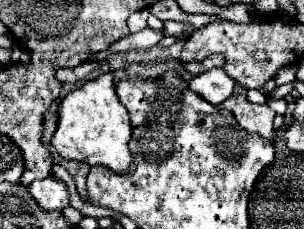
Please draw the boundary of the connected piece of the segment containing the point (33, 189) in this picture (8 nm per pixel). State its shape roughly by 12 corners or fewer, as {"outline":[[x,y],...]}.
{"outline":[[51,177],[27,185],[27,193],[43,211],[65,209],[69,193]]}

